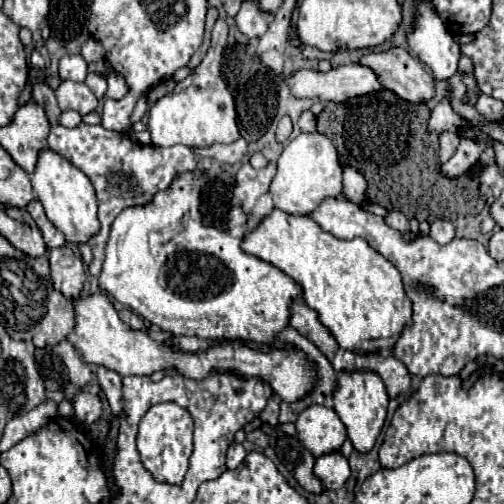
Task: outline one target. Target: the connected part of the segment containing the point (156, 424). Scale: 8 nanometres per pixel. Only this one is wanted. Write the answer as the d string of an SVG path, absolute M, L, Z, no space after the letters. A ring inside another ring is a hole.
M174 402L156 404L144 414L144 418L140 420L140 430L138 430L138 450L140 450L144 466L152 472L156 480L170 482L170 484L182 482L188 470L192 432L194 432L194 426L192 426L190 414L184 408L176 406Z

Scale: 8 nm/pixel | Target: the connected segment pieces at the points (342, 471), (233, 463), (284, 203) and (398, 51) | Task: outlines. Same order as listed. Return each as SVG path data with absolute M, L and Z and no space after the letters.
M340 450L318 456L316 464L314 464L314 474L322 480L324 488L340 490L350 476L348 458L344 454L340 454Z
M232 442L230 448L228 448L228 456L226 456L226 466L228 468L238 468L240 462L246 458L246 450L242 444L238 442Z
M300 132L280 154L278 172L270 184L274 206L288 214L310 214L324 198L342 194L342 168L334 144L320 132Z
M388 48L386 52L364 54L358 64L368 66L380 84L408 102L428 102L434 96L434 80L422 62L412 58L406 48Z

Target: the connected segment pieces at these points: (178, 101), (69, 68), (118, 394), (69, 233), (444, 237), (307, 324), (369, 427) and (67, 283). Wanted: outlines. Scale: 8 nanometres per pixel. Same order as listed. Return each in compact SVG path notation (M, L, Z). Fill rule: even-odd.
M218 18L212 30L212 46L204 60L182 80L176 84L172 94L162 96L156 100L148 110L148 132L152 136L154 146L210 146L216 142L236 142L240 138L238 124L236 124L236 108L234 98L228 92L222 74L220 74L220 60L222 50L226 46L228 24L224 18Z
M66 54L60 58L60 78L62 80L72 80L72 82L84 82L88 70L86 70L86 60L82 54Z
M98 368L96 376L98 376L102 392L106 394L108 402L110 402L112 414L120 416L122 414L122 376L108 368Z
M44 148L40 152L36 170L32 174L32 188L36 192L36 198L42 202L46 216L56 228L64 232L68 242L72 244L88 242L88 238L96 234L96 230L100 228L100 222L96 218L96 194L92 182L80 168L76 168L58 152L50 148Z
M436 220L430 228L430 236L438 244L448 244L454 238L454 224L448 222L448 220Z
M302 300L294 302L292 306L292 318L290 318L290 326L296 328L304 338L312 340L318 350L332 362L338 350L338 342L336 338L330 334L330 330L320 322L318 312L310 310Z
M366 368L360 370L340 370L336 374L336 388L334 388L334 410L344 422L348 430L348 438L352 440L354 448L358 452L372 450L376 438L382 432L384 420L386 420L386 406L388 406L388 394L386 388L382 388L382 378Z
M70 246L48 248L50 260L50 276L56 290L60 290L66 298L76 298L82 292L86 274L82 258Z

